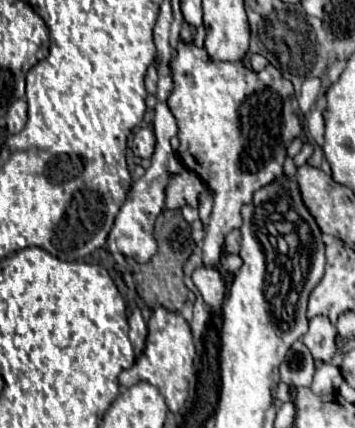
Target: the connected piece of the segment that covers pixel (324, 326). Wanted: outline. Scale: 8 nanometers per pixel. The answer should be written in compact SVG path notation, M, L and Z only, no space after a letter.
M324 315L312 317L310 329L302 341L310 347L316 361L330 361L336 353L336 327Z

